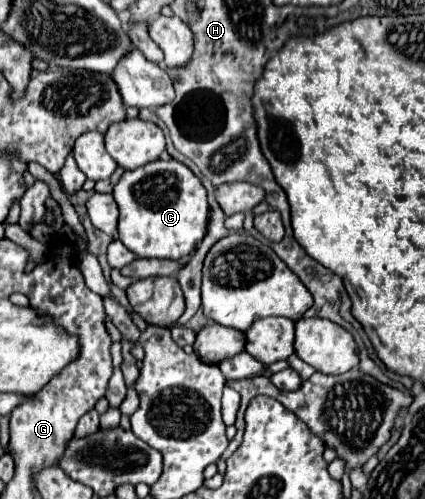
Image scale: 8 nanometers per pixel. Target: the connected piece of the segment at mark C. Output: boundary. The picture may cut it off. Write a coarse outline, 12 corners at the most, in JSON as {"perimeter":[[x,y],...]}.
{"perimeter":[[180,161],[124,171],[120,241],[180,261],[206,235],[208,201]]}

